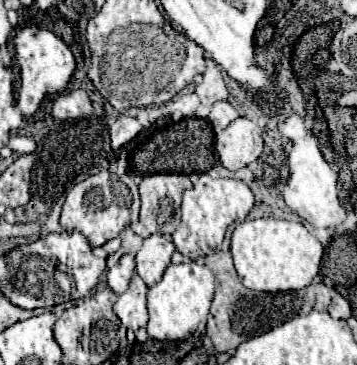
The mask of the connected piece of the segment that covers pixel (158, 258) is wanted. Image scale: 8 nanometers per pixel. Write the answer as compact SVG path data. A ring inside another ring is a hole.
M151 235L143 241L141 249L137 251L135 263L137 263L137 275L151 287L155 285L161 277L165 267L169 265L171 253L175 251L175 245L165 239L163 235Z

